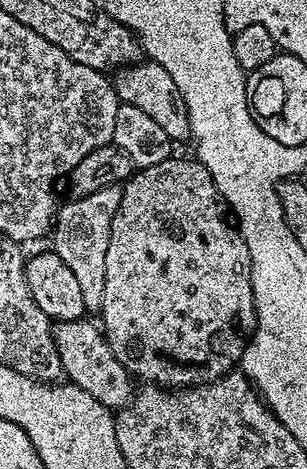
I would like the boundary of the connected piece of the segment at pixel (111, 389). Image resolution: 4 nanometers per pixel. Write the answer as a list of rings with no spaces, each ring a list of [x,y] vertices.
[[[86,318],[63,320],[53,325],[56,350],[60,354],[65,379],[84,390],[84,394],[92,394],[96,402],[108,409],[125,408],[132,395],[132,377],[120,362],[120,358],[112,354],[112,346],[108,346],[101,327],[97,323],[89,324],[88,321]]]

